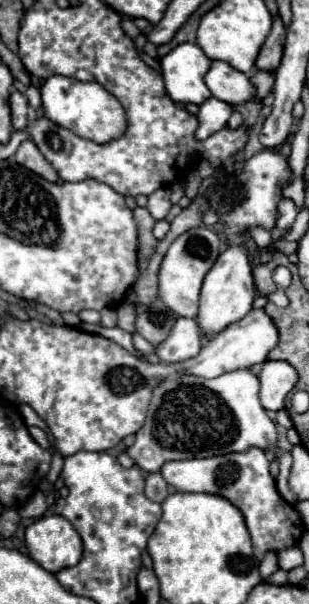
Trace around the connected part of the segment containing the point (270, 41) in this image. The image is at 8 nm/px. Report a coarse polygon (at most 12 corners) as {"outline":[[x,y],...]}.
{"outline":[[273,17],[273,29],[257,57],[257,69],[275,71],[281,63],[285,25]]}

